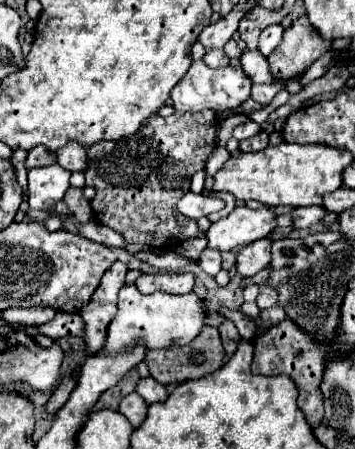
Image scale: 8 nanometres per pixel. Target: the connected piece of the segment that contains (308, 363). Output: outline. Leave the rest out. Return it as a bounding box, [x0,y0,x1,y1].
[252,319,334,427]

